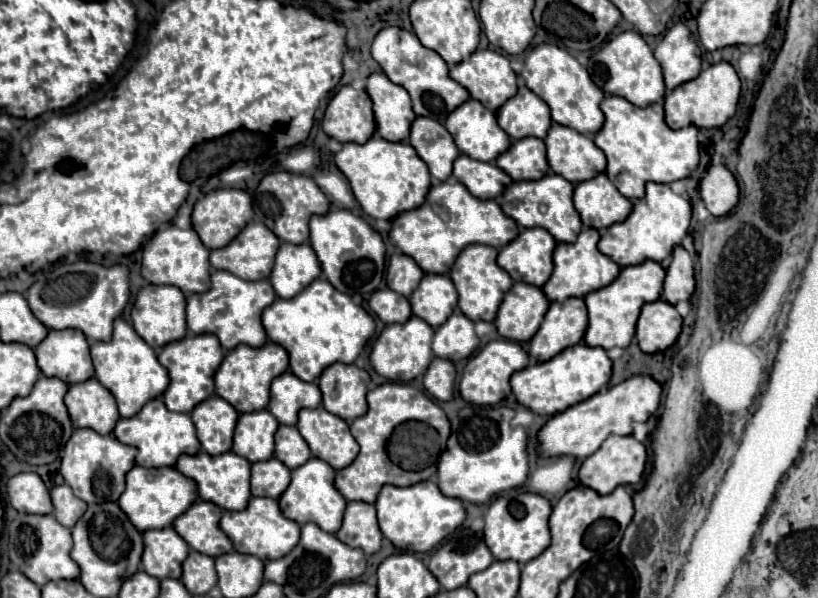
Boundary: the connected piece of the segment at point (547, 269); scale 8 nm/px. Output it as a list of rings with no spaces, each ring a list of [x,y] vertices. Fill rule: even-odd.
[[[526,228],[500,250],[498,266],[504,268],[516,282],[544,286],[554,270],[554,248],[556,240],[548,230]]]

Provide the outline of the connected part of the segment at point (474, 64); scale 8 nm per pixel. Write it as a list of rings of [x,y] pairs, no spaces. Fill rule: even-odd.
[[[476,50],[468,60],[450,68],[450,78],[462,84],[474,100],[486,104],[492,112],[496,112],[516,92],[516,74],[510,68],[510,60],[494,50]]]

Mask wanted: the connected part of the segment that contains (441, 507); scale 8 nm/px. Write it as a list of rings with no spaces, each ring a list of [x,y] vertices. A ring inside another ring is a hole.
[[[424,480],[408,488],[384,486],[378,500],[378,522],[382,534],[404,552],[430,552],[438,542],[450,536],[466,518],[462,500],[444,496],[434,480]]]

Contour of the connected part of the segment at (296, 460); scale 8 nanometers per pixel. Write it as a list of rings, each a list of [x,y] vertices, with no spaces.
[[[280,426],[276,432],[276,452],[274,456],[284,462],[290,470],[302,466],[310,460],[312,452],[306,440],[300,436],[296,426]]]

